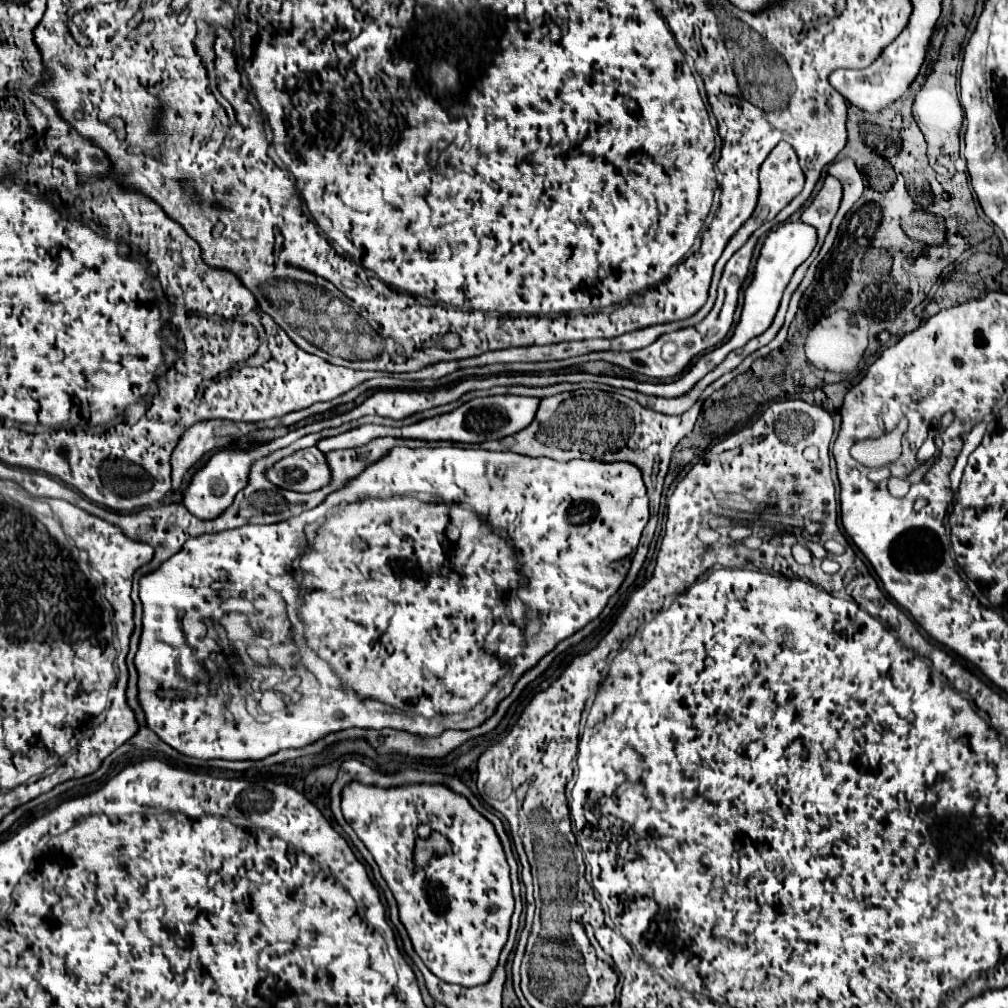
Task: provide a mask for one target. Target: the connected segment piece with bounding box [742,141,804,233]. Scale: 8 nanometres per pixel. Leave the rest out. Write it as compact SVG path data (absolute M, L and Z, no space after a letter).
M780 141L760 167L760 199L750 217L750 225L748 225L750 229L746 229L746 225L744 225L742 231L750 233L750 231L758 229L760 225L764 225L766 221L772 221L802 191L802 187L804 187L804 171L800 169L796 153L792 151L792 147L788 147L788 143Z

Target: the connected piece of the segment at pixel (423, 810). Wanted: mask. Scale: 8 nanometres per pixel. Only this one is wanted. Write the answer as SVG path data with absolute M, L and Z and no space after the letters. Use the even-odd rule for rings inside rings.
M354 779L344 787L342 813L378 863L424 965L446 983L462 987L488 983L514 913L510 867L492 823L464 795L440 783L368 787ZM432 831L446 833L452 847L444 855L434 855L426 867L414 869L414 839Z

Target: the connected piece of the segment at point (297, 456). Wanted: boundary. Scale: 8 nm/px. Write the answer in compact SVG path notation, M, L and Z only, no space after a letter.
M310 447L278 461L268 471L268 479L278 487L308 493L326 487L332 479L332 471L328 471L324 453L318 447Z

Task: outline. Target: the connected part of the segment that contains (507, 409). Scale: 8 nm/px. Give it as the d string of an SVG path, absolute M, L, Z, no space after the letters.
M498 395L498 397L480 397L472 399L452 413L424 419L410 427L392 427L392 437L402 439L424 439L424 441L460 441L460 443L484 443L492 439L502 439L524 429L538 409L540 399L536 397L516 397L516 395Z

